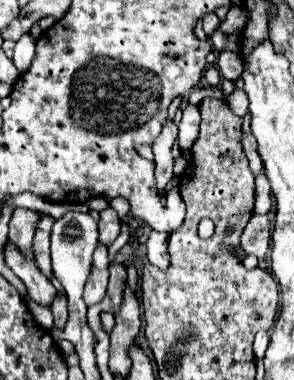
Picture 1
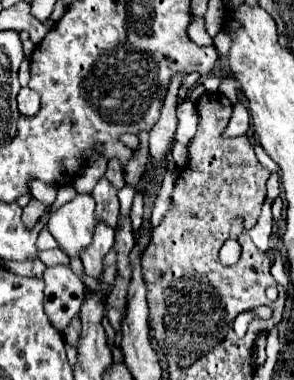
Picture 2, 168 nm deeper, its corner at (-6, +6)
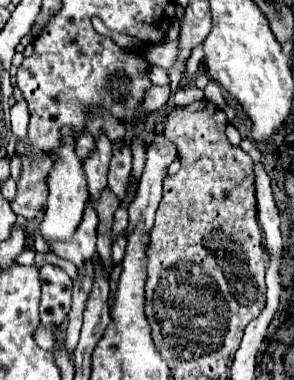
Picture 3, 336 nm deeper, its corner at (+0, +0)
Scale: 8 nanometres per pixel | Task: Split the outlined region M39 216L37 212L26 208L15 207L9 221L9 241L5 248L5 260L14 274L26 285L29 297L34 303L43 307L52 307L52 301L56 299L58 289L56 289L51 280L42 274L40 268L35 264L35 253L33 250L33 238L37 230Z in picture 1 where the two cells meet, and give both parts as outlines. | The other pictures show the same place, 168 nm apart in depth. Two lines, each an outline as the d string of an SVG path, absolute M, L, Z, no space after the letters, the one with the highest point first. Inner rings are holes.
M21 207L14 208L9 221L9 241L17 248L21 257L29 262L35 261L33 238L38 221L37 212Z
M11 241L7 242L5 248L5 260L14 274L24 282L29 297L34 303L43 307L52 307L52 301L56 299L58 289L42 274L35 262L29 262L21 257L20 252L13 247Z

